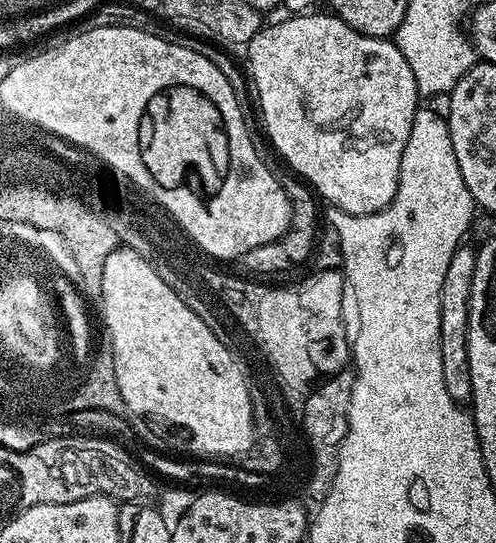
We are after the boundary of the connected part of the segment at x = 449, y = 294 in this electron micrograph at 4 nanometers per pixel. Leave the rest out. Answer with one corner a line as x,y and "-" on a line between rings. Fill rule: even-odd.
473,245
458,246
448,264
444,284
440,284
440,365
444,375
444,389
459,404
469,403
472,396
472,368
468,364
468,312
477,259

